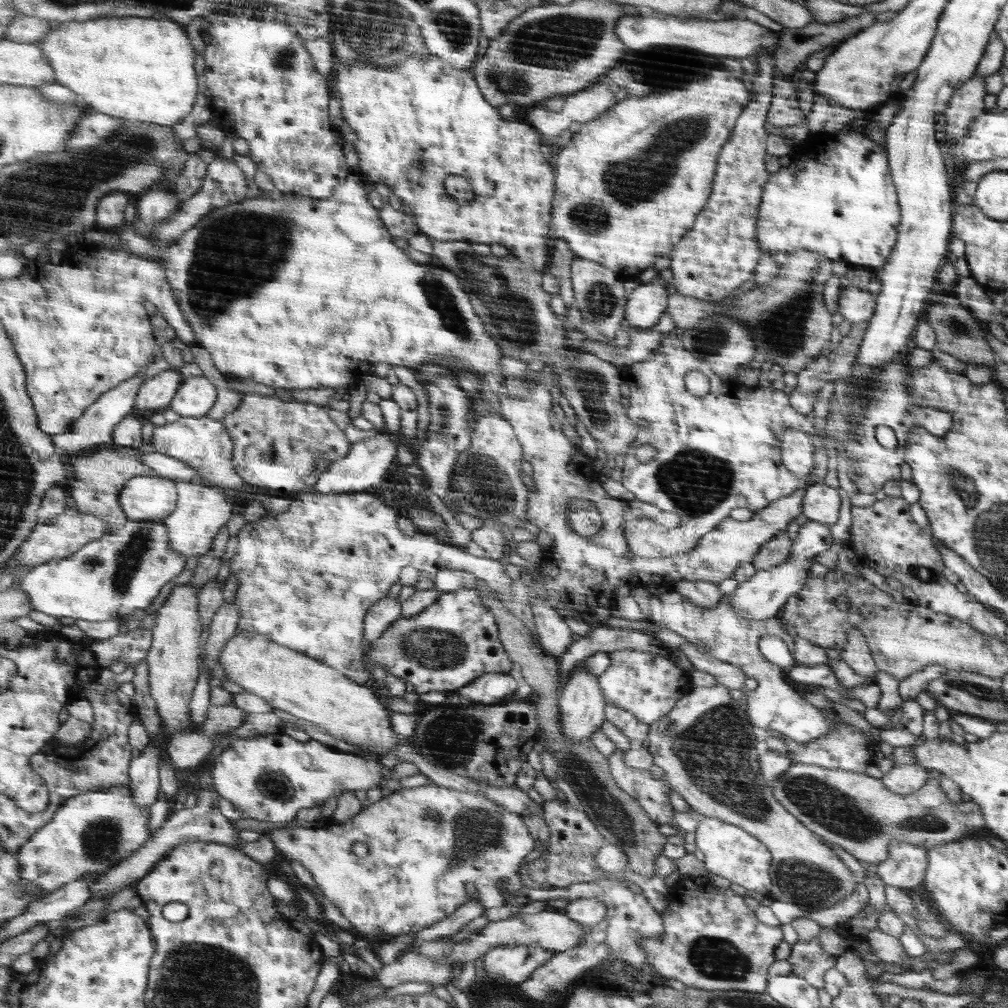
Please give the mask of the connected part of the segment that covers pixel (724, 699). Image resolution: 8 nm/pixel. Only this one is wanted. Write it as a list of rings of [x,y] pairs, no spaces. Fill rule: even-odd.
[[[720,683],[698,686],[677,702],[674,709],[657,722],[649,725],[649,737],[633,743],[633,747],[648,750],[654,757],[654,764],[664,770],[664,780],[670,782],[676,793],[703,817],[716,817],[724,822],[734,823],[755,835],[770,851],[772,864],[769,870],[772,888],[769,896],[784,902],[797,904],[806,911],[832,908],[848,896],[855,895],[857,878],[840,861],[836,853],[821,841],[799,819],[785,809],[773,794],[773,787],[766,786],[764,775],[760,774],[756,738],[752,732],[752,723],[748,720],[744,708],[732,700],[729,687]]]

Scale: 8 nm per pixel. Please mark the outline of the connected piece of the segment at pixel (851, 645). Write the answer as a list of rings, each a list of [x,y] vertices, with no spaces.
[[[858,629],[848,634],[848,642],[839,655],[841,660],[866,678],[876,678],[877,663],[873,659],[872,651],[866,642],[866,637]]]

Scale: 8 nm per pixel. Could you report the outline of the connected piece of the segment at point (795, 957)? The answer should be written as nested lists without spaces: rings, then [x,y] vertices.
[[[818,937],[814,940],[798,940],[791,946],[791,954],[787,959],[792,966],[792,973],[807,980],[816,989],[824,989],[824,977],[827,970],[836,965],[837,956],[832,956],[822,949]]]

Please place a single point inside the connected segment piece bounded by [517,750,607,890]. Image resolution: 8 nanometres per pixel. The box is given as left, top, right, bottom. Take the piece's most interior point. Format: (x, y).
(574, 842)

